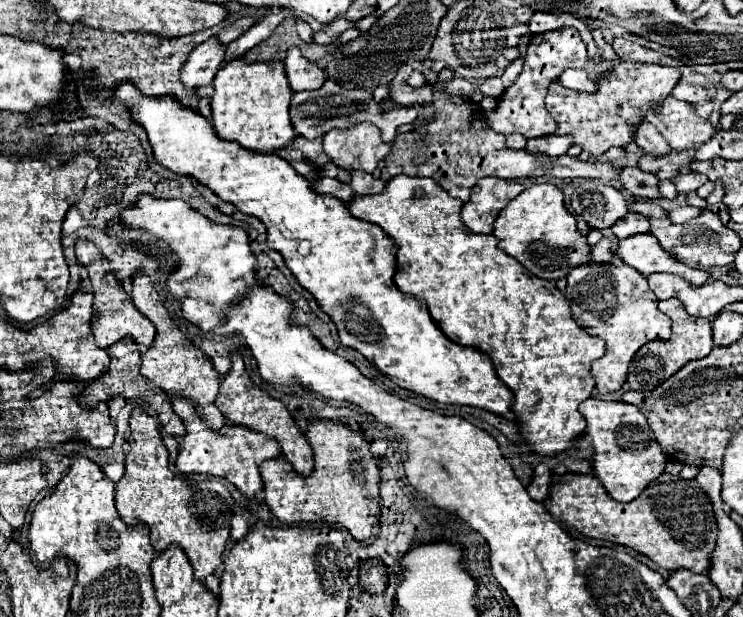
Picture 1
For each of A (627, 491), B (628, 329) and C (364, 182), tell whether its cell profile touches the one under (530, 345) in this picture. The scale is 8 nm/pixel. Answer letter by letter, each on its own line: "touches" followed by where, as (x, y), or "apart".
A: touches (582, 414)
B: touches (587, 334)
C: touches (374, 195)

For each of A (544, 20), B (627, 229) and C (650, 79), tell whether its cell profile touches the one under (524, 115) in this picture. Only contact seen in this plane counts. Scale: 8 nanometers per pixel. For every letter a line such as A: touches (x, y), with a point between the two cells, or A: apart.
A: touches (568, 27)
B: apart
C: touches (547, 109)

